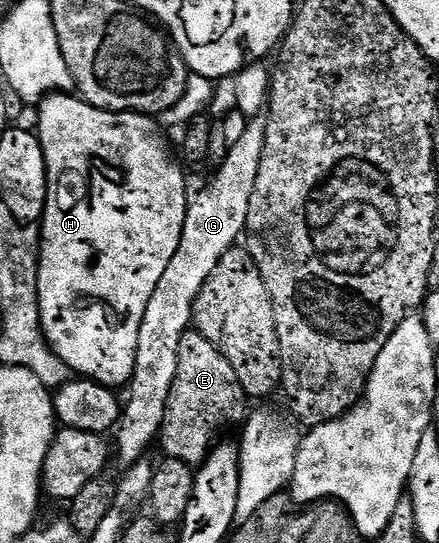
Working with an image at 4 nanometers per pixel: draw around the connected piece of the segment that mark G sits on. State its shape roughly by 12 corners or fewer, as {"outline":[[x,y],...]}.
{"outline":[[266,121],[189,202],[140,327],[116,461],[159,440],[180,339],[246,233]]}

